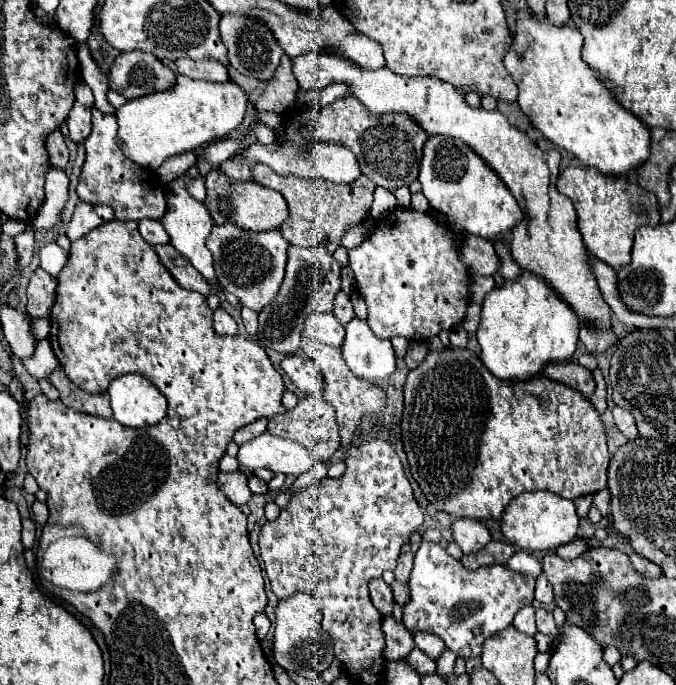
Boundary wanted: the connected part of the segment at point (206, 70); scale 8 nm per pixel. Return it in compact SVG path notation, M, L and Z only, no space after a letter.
M178 59L176 61L178 73L190 79L204 79L224 83L228 81L228 69L218 61L194 61L194 59Z

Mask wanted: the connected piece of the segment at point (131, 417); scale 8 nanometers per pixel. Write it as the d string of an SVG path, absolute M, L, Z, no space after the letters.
M142 375L116 377L108 387L108 395L114 419L126 427L156 425L166 417L166 397Z

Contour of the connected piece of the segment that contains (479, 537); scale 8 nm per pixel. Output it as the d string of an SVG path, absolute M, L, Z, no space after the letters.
M460 517L454 519L454 523L452 523L452 537L464 555L478 553L492 541L492 535L482 521L460 519Z

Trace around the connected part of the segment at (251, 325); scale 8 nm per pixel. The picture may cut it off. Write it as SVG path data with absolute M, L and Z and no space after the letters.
M242 307L242 321L244 321L244 327L250 335L258 333L258 313L250 311L248 307Z

